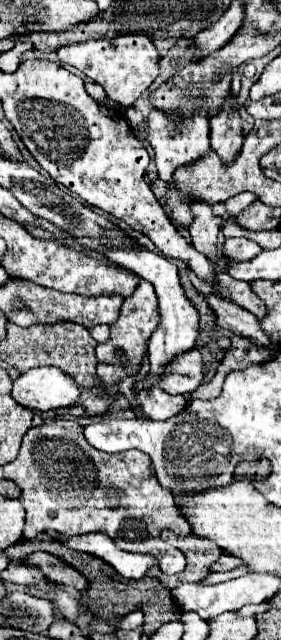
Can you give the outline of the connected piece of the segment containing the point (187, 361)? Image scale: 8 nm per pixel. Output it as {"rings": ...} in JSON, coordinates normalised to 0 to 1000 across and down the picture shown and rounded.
{"rings":[[[680,545],[665,552],[623,555],[587,570],[573,592],[552,602],[601,617],[665,617],[687,614],[715,598],[722,598],[715,552],[701,545]]]}

